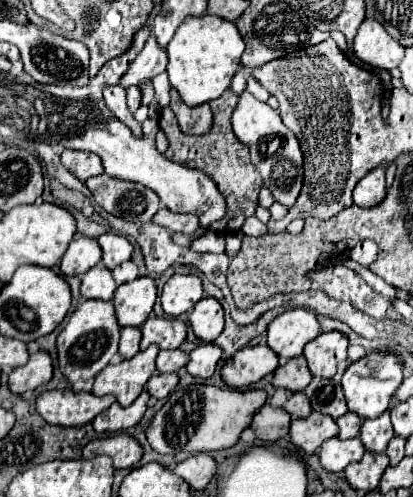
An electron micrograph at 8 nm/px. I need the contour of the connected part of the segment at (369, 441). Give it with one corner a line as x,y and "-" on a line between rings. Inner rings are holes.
384,412
378,418
364,420
358,438
362,440
362,444
368,452
380,454
386,450
392,436
394,436
394,430
392,430
392,422
390,422
390,414

